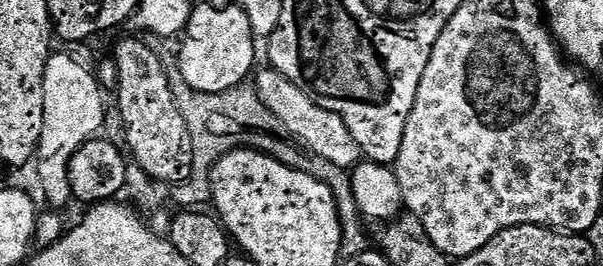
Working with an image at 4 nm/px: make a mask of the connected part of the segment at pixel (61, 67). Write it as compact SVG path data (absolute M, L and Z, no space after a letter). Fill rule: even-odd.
M57 51L50 55L43 78L43 130L35 153L39 178L43 178L43 194L50 209L64 209L64 204L73 200L71 174L69 173L71 158L88 140L94 139L100 133L97 131L105 124L105 100L101 95L103 95L103 89L98 77L94 73L92 76L75 57Z

